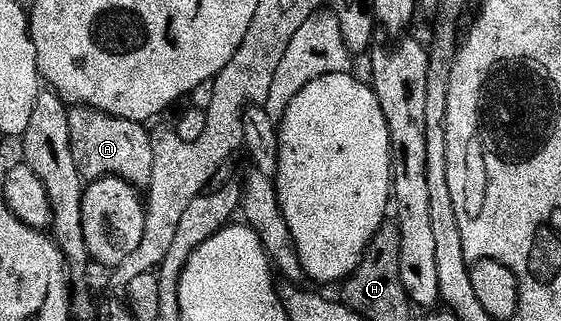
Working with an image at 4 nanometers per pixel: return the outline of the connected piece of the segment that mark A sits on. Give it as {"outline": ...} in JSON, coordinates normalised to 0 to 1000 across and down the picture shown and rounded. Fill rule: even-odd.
{"outline":[[[146,327],[128,330],[119,361],[130,502],[137,502],[137,526],[150,561],[205,548],[246,589],[260,586],[267,573],[276,480],[269,449],[269,408],[257,386],[210,371],[189,358],[184,346],[168,346],[164,333]]]}

